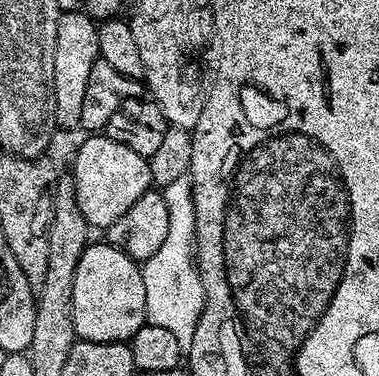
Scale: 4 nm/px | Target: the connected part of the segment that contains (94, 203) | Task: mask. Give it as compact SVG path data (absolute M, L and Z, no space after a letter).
M104 135L86 136L86 141L77 149L73 157L73 186L79 203L79 211L83 211L83 219L94 230L108 229L119 215L130 209L131 203L139 199L153 185L149 162L144 157L135 155L131 147L123 147L123 143L115 143L115 139Z

